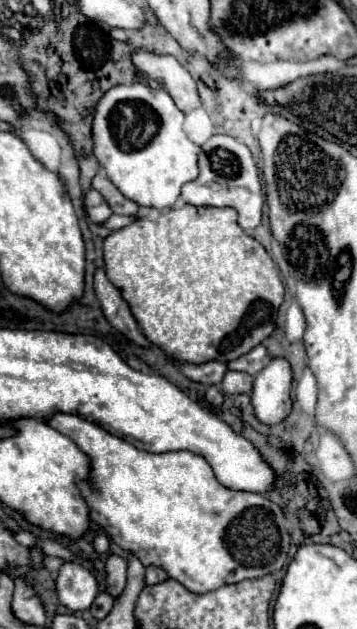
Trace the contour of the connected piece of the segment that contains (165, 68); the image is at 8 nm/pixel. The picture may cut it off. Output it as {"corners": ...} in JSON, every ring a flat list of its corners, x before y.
{"corners":[[133,49,131,63,139,71,155,79,159,87,173,97,175,105,183,113,201,105,199,93,195,87,195,79,173,55,157,55,147,49]]}

